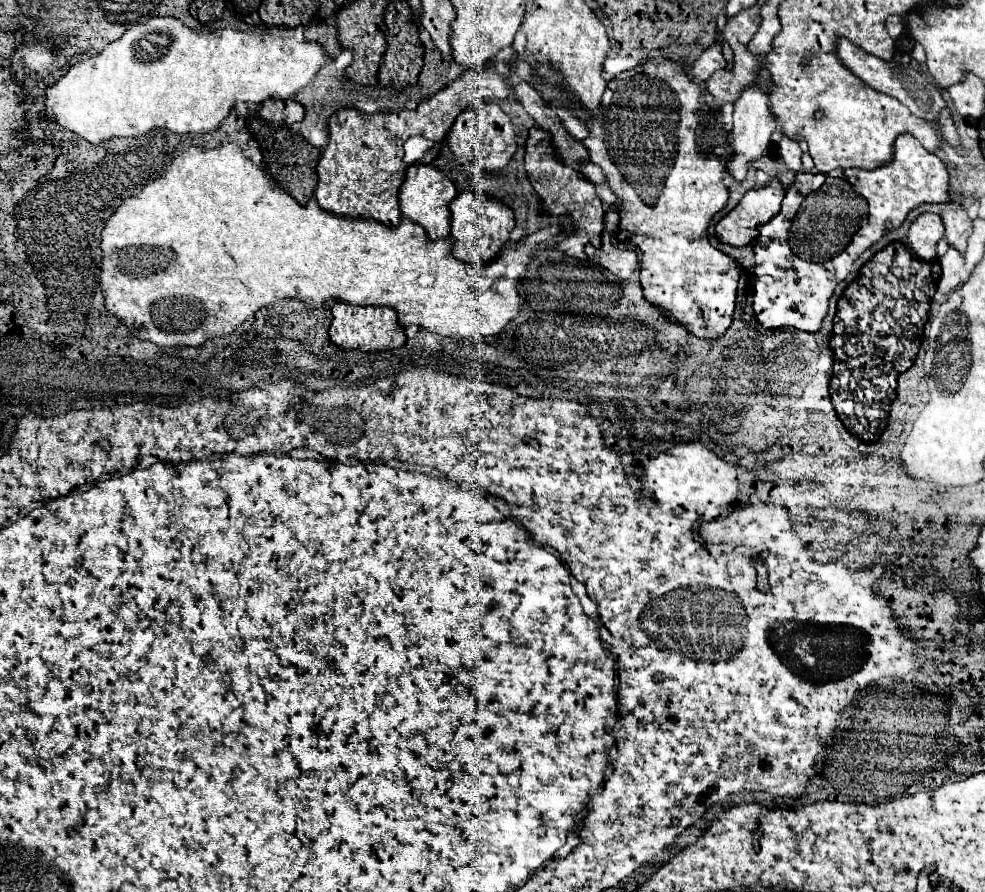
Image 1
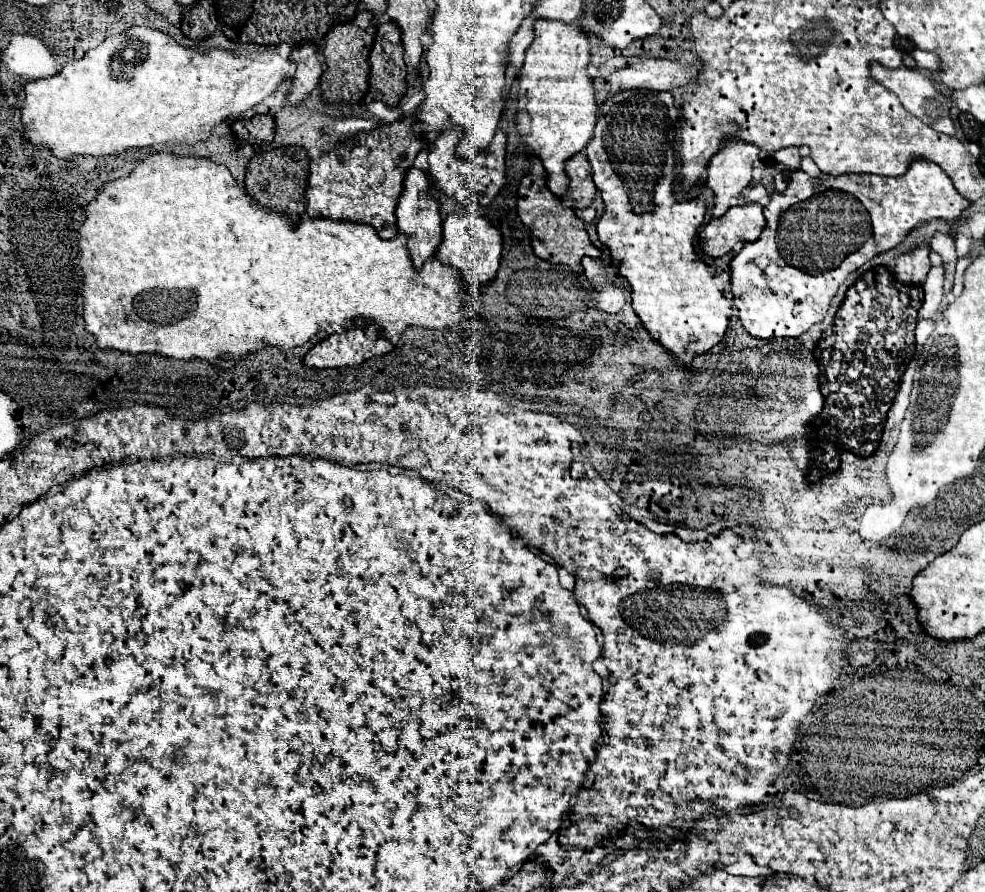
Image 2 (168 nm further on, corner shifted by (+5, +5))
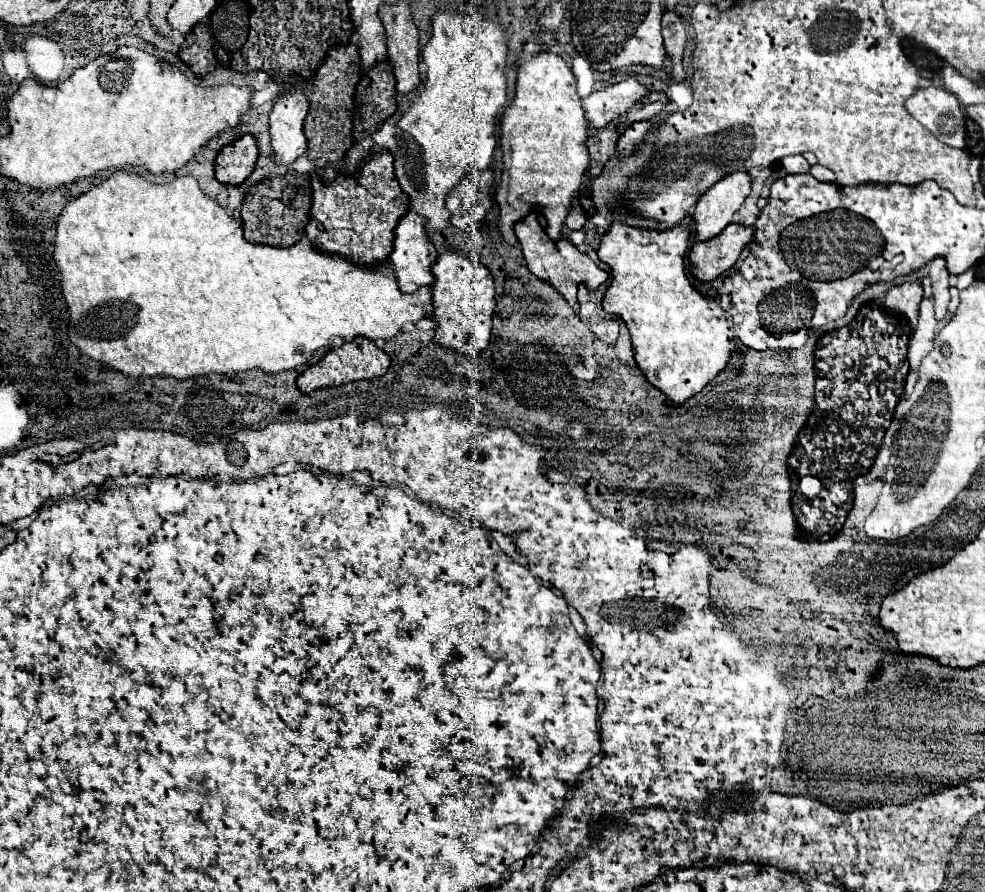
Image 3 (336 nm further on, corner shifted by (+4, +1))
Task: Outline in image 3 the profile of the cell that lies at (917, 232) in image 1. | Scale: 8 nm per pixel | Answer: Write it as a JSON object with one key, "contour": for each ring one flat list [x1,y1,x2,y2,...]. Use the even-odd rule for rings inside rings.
{"contour":[[918,281,904,283,892,287,886,295,884,309,892,315,900,315,908,321,910,331,914,331,914,323,918,323,918,307,922,301,922,285]]}

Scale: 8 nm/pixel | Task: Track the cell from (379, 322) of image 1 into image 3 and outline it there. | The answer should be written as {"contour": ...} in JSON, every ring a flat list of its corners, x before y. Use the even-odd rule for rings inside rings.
{"contour":[[356,337,354,341,344,343,338,349,332,349,320,363,310,365,298,379,296,385,298,389,308,395,316,389,324,389,324,387,338,387,344,383,352,383,352,381,360,381,360,379,374,379,374,377,382,377,390,367,390,357,378,349,370,339,366,337]]}

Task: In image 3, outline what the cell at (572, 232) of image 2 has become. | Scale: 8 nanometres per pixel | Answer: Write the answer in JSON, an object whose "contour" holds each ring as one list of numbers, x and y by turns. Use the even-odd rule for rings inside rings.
{"contour":[[530,213,528,217,524,217,520,223,516,223,516,237,522,245,524,251,524,259,526,265,530,269,530,273,534,273,538,279,550,283,566,301,568,305,574,309,574,313,578,313,578,301,576,301,576,293,578,293,578,285,584,283,588,287,588,291,596,291,606,279,608,273,598,269,594,265,594,261,580,253,568,239,560,239,560,241,550,241,542,231,544,231,544,217,538,213]]}

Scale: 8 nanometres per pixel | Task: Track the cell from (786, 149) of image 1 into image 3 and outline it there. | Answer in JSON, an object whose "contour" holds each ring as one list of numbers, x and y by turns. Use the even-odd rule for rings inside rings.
{"contour":[[802,155,784,157,781,160,781,166,786,173,808,173,810,171,810,163]]}

